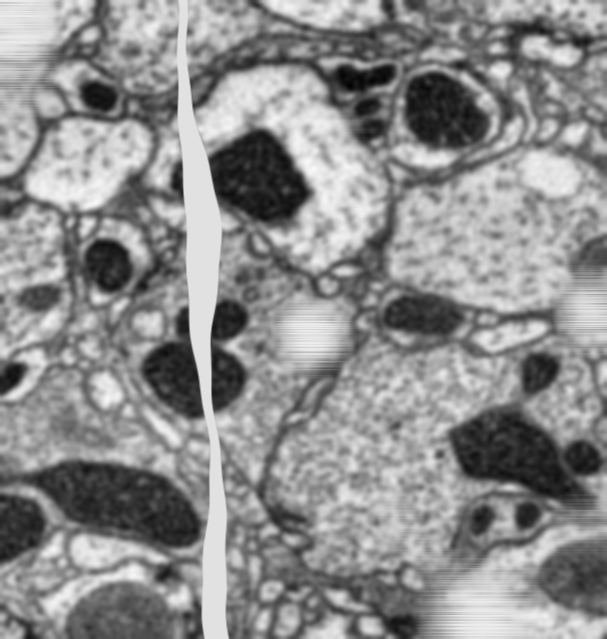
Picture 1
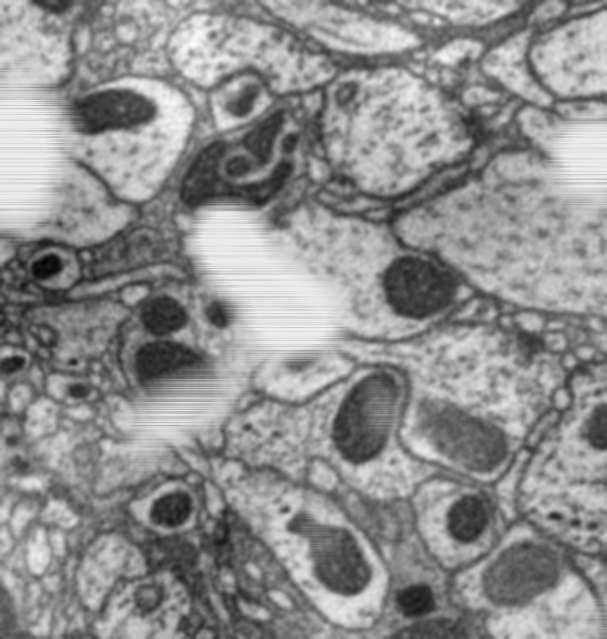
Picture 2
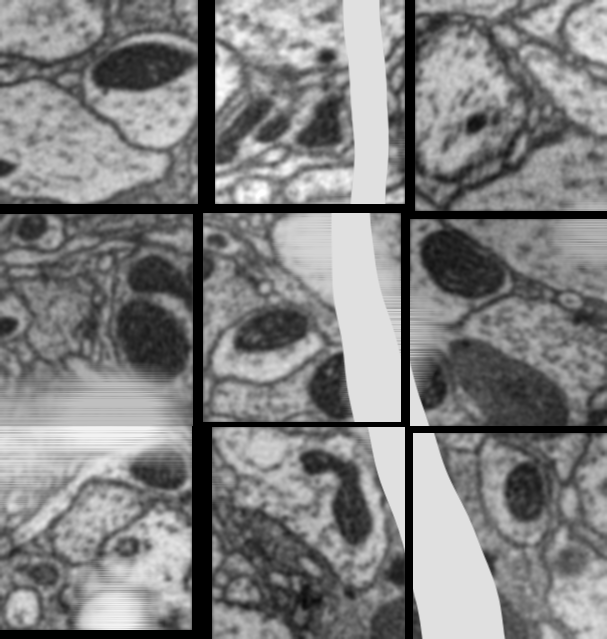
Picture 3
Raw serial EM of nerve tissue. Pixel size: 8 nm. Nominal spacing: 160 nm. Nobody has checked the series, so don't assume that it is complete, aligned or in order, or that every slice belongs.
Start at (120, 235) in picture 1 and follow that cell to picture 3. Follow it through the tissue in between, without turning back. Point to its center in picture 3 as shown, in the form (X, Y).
(38, 229)

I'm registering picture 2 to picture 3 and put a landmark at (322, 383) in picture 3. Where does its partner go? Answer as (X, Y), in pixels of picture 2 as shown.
(341, 417)

